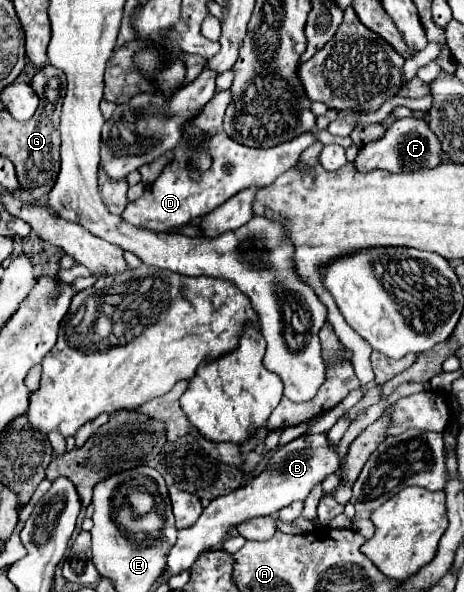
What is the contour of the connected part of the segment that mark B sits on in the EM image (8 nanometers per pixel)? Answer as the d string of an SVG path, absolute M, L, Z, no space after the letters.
M301 435L295 441L279 447L277 451L271 451L267 457L267 467L253 477L253 481L247 487L241 487L229 495L217 497L209 503L207 509L203 509L199 521L193 523L193 527L181 529L177 535L177 543L169 551L167 561L167 575L177 575L181 571L189 571L201 551L207 547L215 547L223 543L227 531L231 525L239 525L253 517L265 517L265 515L277 515L283 507L297 499L305 499L319 481L323 481L327 475L335 473L339 469L339 457L337 449L327 447L327 435Z

